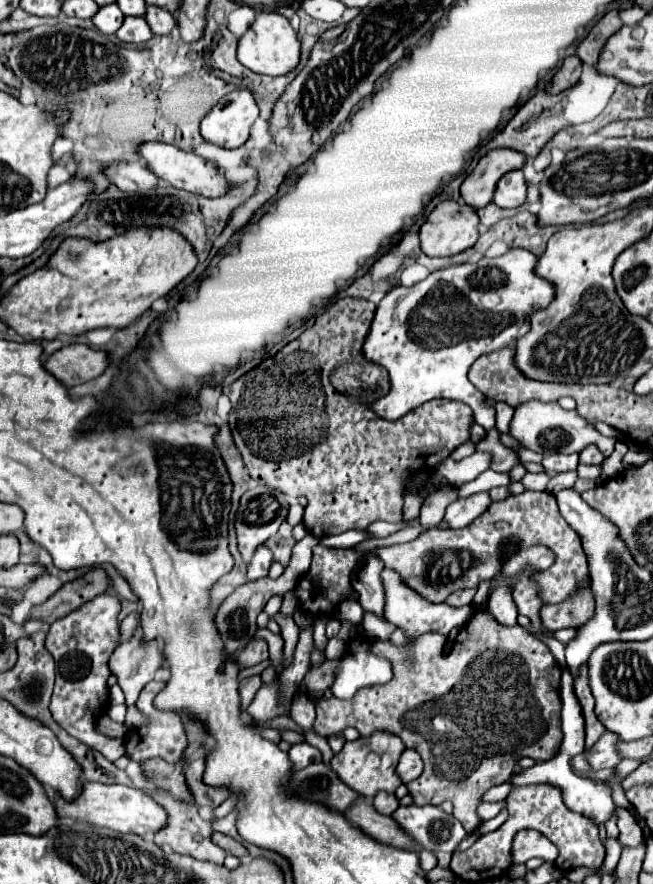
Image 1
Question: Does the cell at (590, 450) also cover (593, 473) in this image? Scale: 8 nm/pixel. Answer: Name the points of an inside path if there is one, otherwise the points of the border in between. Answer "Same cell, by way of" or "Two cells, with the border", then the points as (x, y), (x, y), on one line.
Two cells, with the border (579, 464), (602, 464)

